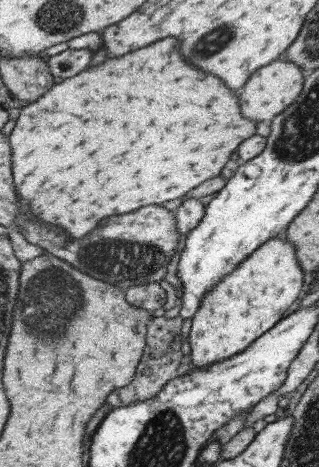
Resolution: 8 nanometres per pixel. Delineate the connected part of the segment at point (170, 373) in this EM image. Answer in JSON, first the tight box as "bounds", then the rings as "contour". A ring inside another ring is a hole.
{"bounds":[107,315,183,406],"contour":[[[164,315],[152,317],[148,324],[147,344],[142,354],[141,360],[137,365],[133,380],[125,388],[113,390],[107,396],[107,406],[127,406],[129,403],[144,401],[155,396],[167,381],[173,380],[177,376],[177,368],[183,358],[181,325],[182,318],[178,315],[174,318],[166,318]]]}

